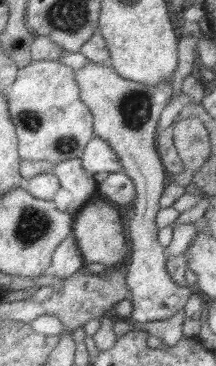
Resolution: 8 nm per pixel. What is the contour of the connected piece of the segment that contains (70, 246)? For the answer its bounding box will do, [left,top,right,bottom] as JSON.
[50,235,84,279]

